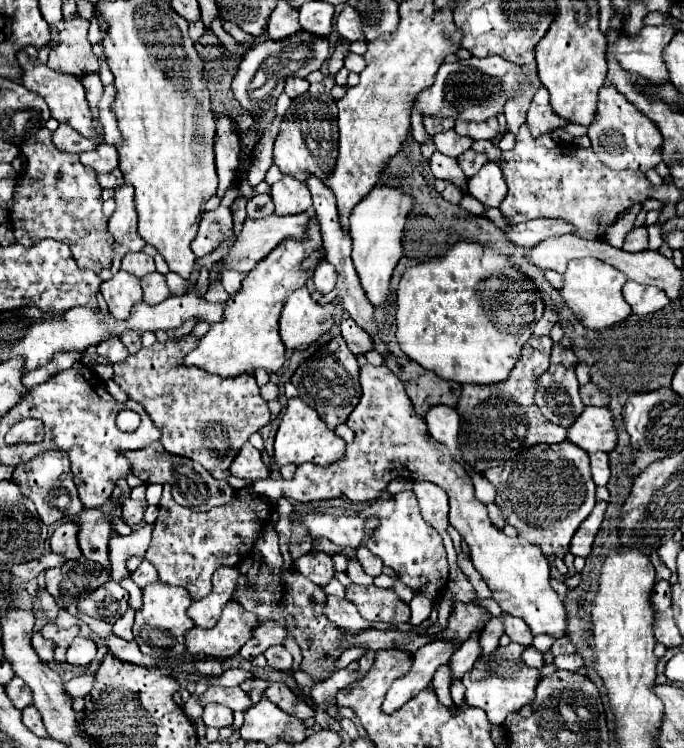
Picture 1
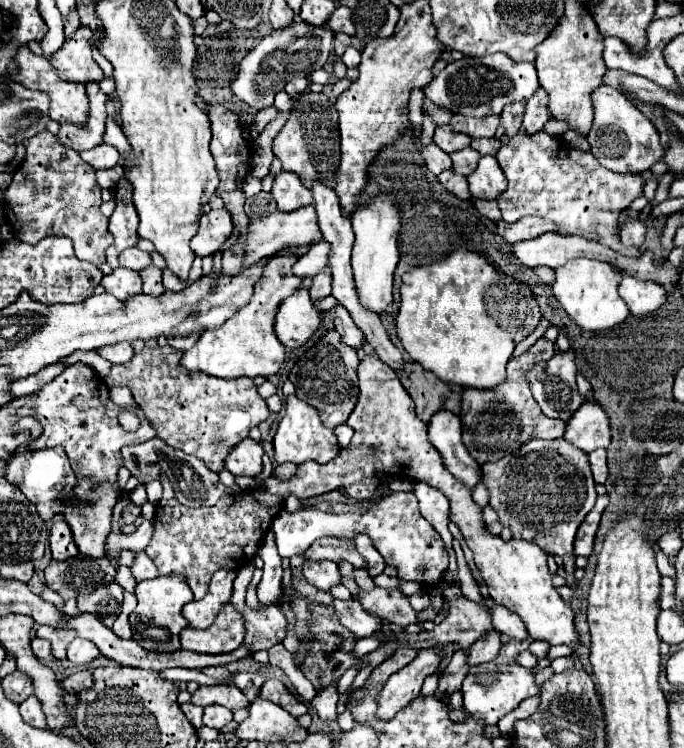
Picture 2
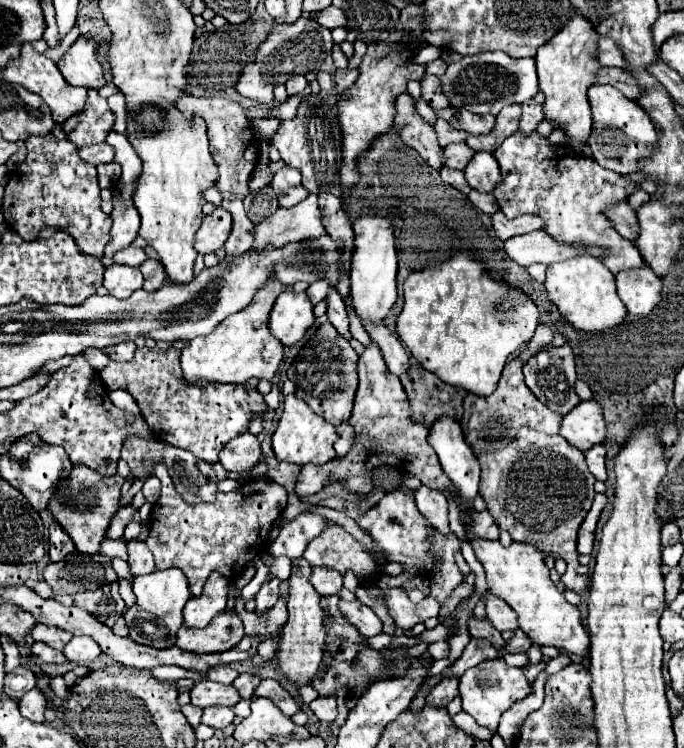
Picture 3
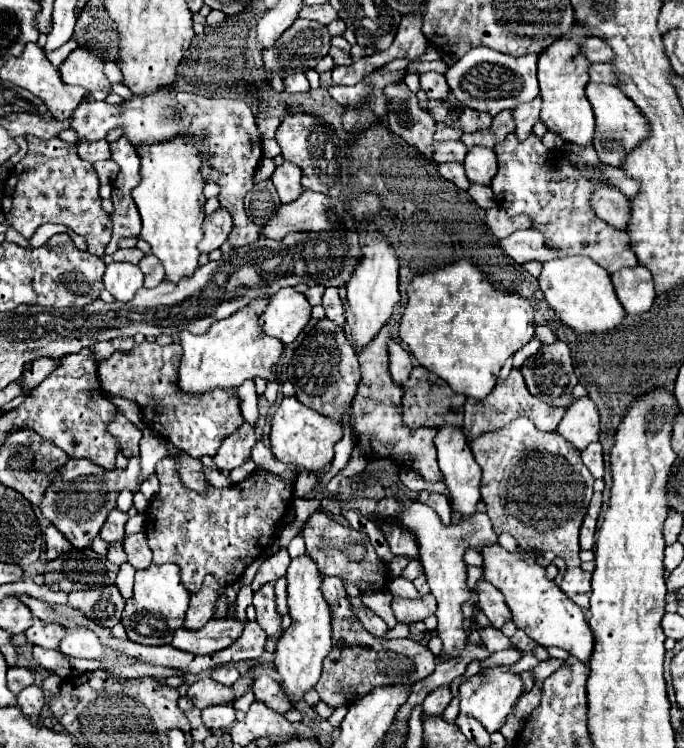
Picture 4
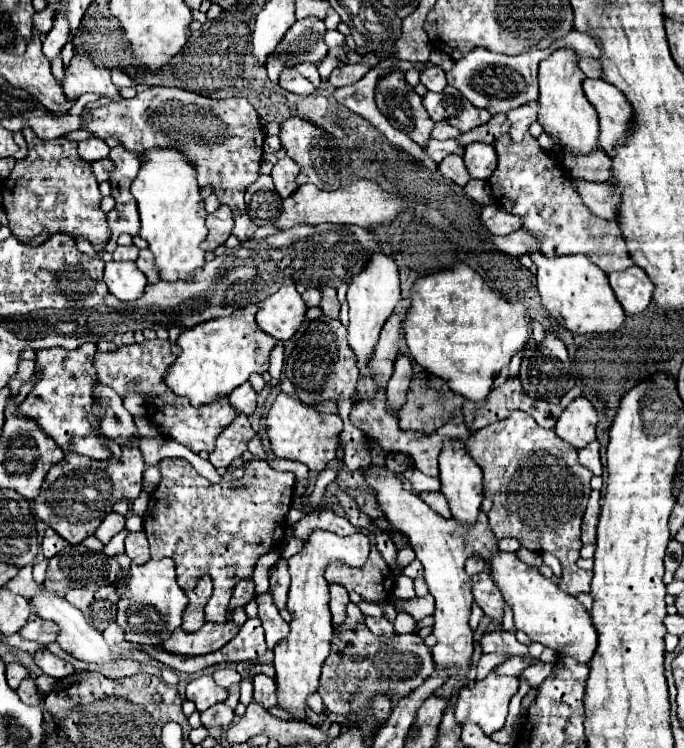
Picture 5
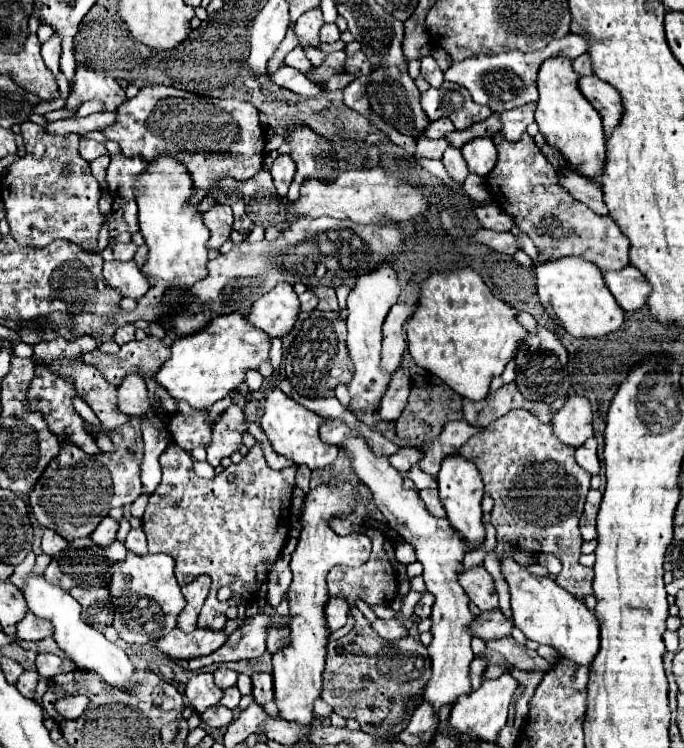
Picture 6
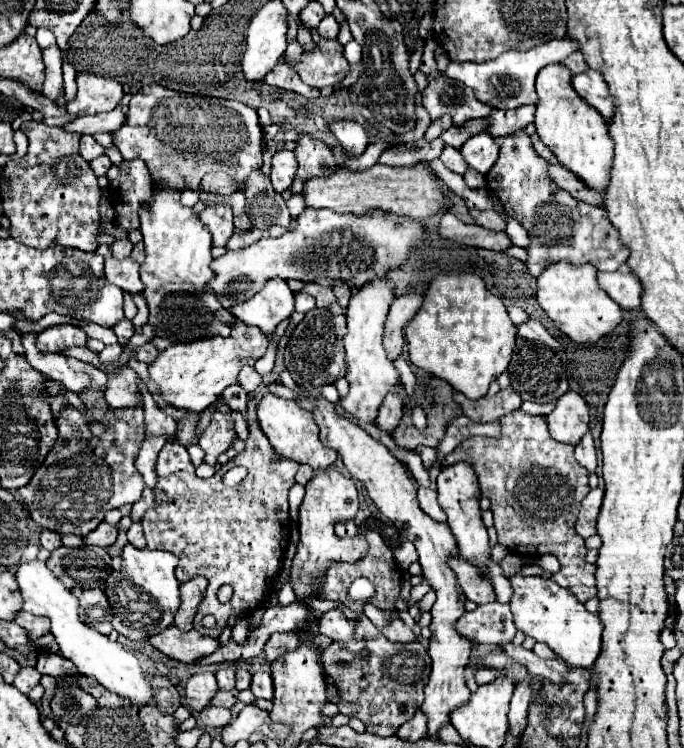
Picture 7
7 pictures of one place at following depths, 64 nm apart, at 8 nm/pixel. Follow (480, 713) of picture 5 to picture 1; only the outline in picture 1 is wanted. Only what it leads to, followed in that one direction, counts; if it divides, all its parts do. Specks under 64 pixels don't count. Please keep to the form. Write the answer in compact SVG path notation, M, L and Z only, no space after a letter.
M516 642L498 646L486 660L478 660L474 668L462 676L462 682L466 686L466 702L474 708L482 708L492 724L502 724L510 712L516 712L534 700L540 670L528 668L522 662L522 652L524 648Z

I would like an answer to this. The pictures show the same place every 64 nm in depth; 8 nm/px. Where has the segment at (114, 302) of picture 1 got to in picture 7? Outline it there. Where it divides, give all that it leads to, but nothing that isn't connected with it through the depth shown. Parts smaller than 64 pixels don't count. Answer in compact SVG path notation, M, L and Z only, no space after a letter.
M108 258L106 264L104 264L104 276L110 284L120 286L128 294L142 294L144 284L140 280L138 268L140 266L132 258L126 258L126 260Z

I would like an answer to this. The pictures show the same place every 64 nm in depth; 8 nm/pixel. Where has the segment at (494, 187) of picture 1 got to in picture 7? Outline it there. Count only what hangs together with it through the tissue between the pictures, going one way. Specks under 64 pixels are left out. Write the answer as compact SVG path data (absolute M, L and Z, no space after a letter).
M478 134L478 136L472 136L462 148L460 148L464 160L468 162L470 168L474 168L476 172L480 174L486 174L496 158L498 158L498 144L494 142L494 138L490 134Z

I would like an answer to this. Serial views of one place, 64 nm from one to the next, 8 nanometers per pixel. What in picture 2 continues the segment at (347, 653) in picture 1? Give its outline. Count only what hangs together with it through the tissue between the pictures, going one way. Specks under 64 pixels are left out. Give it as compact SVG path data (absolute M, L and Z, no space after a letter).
M372 635L370 637L366 637L366 638L362 638L358 640L354 648L350 650L350 654L352 654L354 658L360 658L361 656L364 656L374 651L375 649L377 649L378 647L382 645L383 643L380 642L380 640L376 638L376 636Z

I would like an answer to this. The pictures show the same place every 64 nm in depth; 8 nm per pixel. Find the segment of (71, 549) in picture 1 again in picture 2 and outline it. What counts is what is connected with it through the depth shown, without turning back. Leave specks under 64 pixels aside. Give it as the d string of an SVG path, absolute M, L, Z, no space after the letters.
M62 516L54 518L52 530L50 530L50 550L54 560L68 560L80 554L76 548L76 542L72 540L72 530Z

